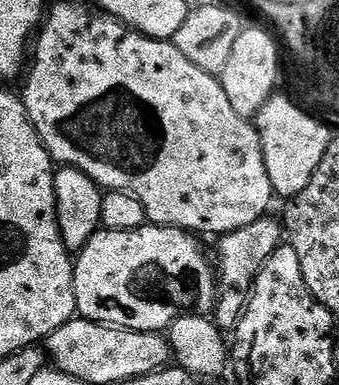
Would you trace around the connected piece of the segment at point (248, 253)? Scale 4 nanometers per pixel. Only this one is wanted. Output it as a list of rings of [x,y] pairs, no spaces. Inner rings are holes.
[[[262,218],[251,222],[251,226],[243,226],[234,232],[226,232],[224,236],[216,241],[217,260],[215,256],[215,275],[217,277],[217,303],[215,305],[215,323],[222,330],[232,330],[237,327],[241,311],[245,309],[245,303],[249,300],[249,292],[253,289],[253,283],[263,266],[263,262],[267,262],[267,258],[271,258],[273,251],[281,247],[283,243],[282,225],[278,221],[276,224],[275,221],[269,219]]]

